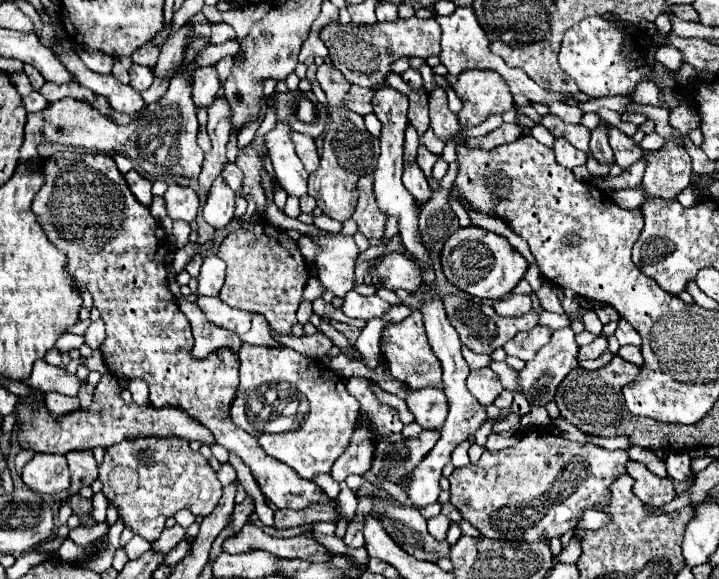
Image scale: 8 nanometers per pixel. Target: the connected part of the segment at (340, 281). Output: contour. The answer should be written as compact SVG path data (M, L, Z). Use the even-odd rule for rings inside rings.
M330 235L326 239L314 237L320 243L320 253L316 255L316 267L318 267L318 279L322 285L332 291L338 297L344 297L354 287L354 259L360 253L354 239L350 235Z

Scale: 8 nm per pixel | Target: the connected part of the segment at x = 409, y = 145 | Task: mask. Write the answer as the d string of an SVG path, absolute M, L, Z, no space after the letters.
M408 125L405 131L404 155L405 163L412 163L416 160L419 147L419 135L412 125Z

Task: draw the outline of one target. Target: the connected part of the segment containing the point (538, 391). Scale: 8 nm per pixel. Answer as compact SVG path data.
M564 327L564 329L556 329L552 333L552 339L536 353L536 357L532 361L526 361L526 367L520 371L520 387L526 395L526 399L534 405L546 405L554 399L556 387L560 385L560 381L578 367L578 345L574 341L574 331L572 327Z

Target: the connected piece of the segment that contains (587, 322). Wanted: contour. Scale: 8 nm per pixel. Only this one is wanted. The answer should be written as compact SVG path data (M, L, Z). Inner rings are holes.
M588 311L582 317L582 323L584 323L584 327L586 327L588 333L594 333L594 335L600 335L602 333L602 321L598 319L598 315L594 311Z

